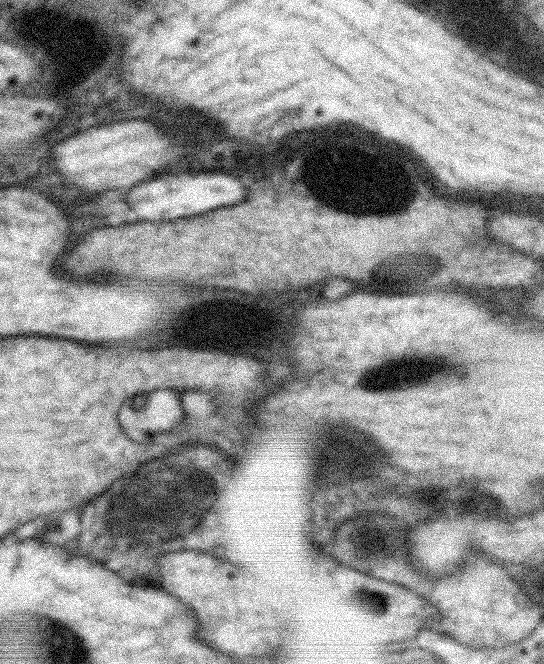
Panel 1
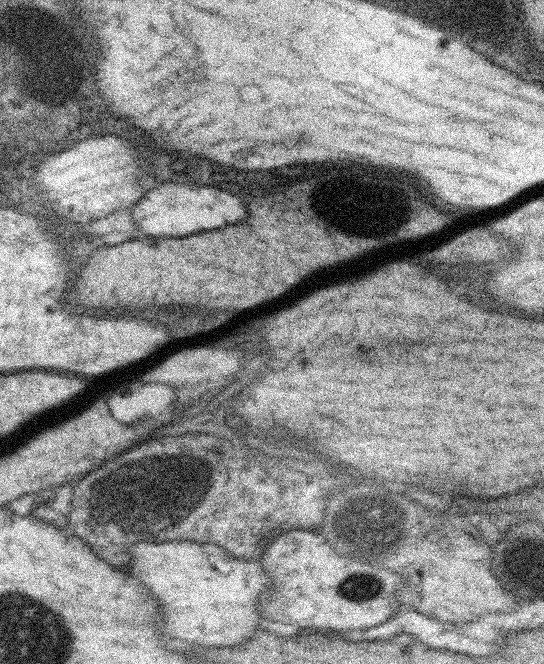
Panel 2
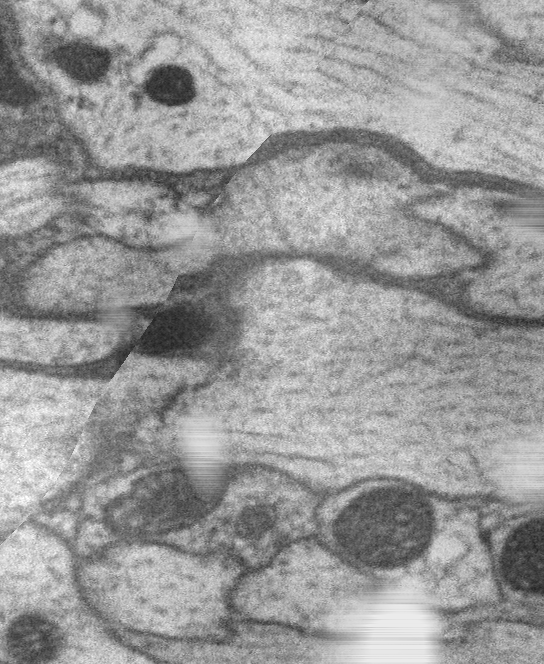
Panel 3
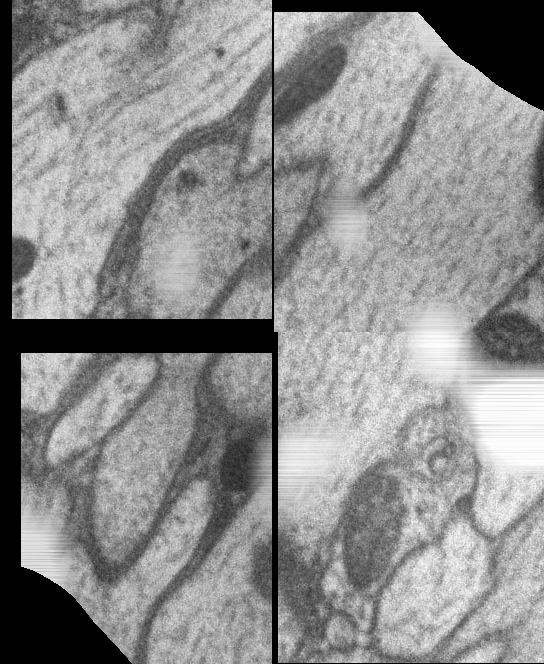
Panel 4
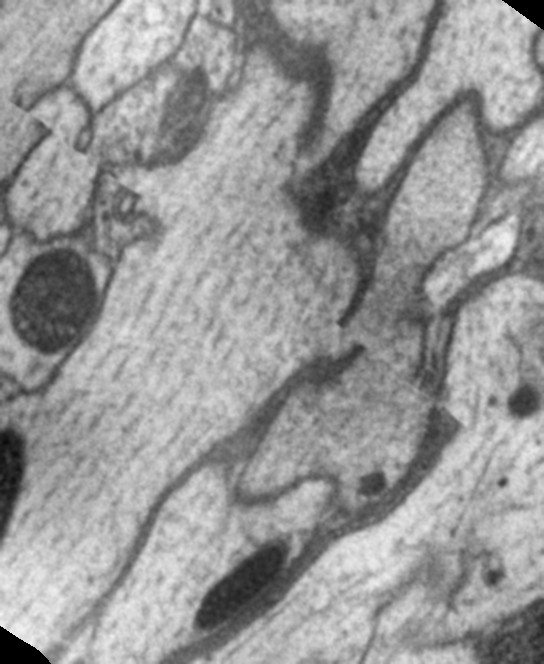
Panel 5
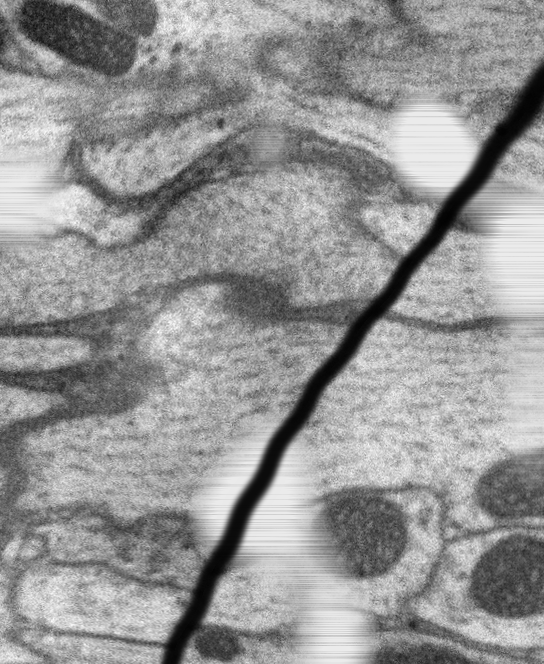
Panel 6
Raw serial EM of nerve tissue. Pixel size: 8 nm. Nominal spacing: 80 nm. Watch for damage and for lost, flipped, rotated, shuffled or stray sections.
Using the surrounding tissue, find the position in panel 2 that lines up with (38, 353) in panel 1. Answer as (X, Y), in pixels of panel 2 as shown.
(56, 389)

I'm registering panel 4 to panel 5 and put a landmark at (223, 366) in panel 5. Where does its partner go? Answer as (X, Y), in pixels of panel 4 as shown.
(332, 315)

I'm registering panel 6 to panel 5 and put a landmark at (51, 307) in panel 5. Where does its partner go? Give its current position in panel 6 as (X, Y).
(366, 534)

